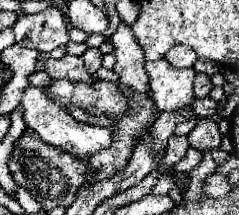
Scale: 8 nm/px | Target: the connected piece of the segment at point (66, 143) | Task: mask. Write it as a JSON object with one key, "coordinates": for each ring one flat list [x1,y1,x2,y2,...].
{"coordinates":[[26,86,26,88,22,90,20,106,22,106,22,116,24,116,24,122,26,122,26,128,34,130,44,142,54,144,54,146,60,146,60,148,64,148,64,150,70,150,70,152,76,154,78,158,90,156,90,154,94,154,94,152,98,152,98,150,102,150,102,148,108,148,110,142,112,142,108,128,82,124,82,122,74,120,70,114,56,110,56,104,50,102,50,100,44,96,44,90,42,90,42,88]]}

